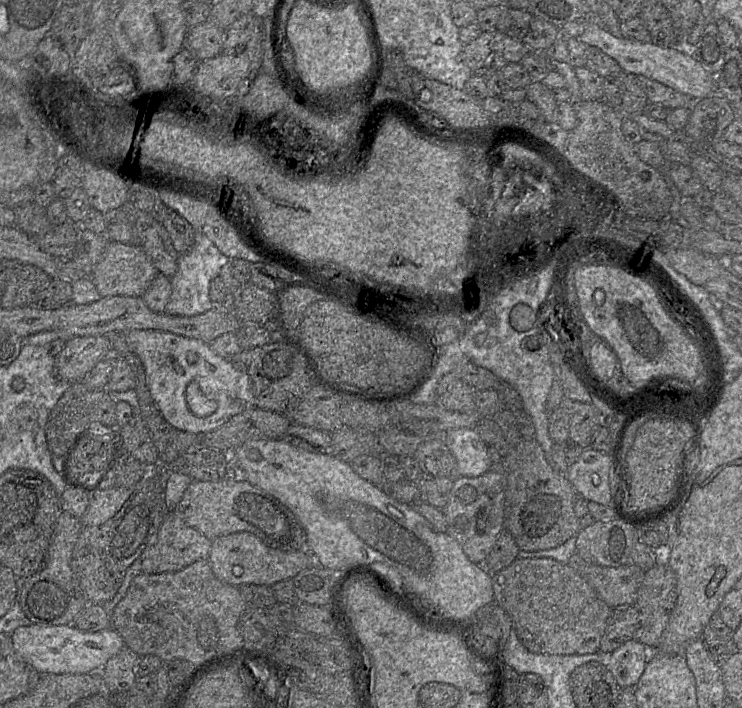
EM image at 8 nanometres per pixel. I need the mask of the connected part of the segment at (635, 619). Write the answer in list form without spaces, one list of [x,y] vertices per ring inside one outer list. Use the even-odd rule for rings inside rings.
[[[636,605],[619,606],[611,609],[599,652],[611,654],[626,641],[634,639],[640,627],[640,613]]]

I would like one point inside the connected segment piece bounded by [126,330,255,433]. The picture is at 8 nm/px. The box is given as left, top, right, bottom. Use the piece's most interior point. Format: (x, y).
(171, 361)

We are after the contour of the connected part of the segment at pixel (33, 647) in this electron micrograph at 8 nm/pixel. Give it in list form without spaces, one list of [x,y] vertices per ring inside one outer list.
[[[32,623],[18,627],[10,635],[15,653],[38,673],[99,672],[110,658],[125,647],[123,639],[112,627],[98,632],[85,632],[73,624],[42,626]]]

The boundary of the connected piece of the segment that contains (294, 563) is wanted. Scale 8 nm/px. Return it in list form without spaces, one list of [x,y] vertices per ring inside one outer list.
[[[246,531],[213,539],[208,561],[218,579],[237,587],[246,584],[272,586],[279,581],[292,579],[302,570],[314,565],[314,558],[306,549],[285,551],[273,548],[255,534]]]

